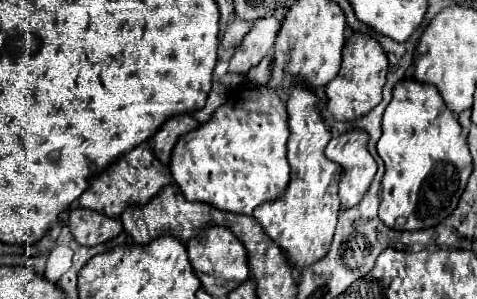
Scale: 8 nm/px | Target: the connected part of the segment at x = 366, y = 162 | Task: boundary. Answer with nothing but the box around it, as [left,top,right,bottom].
[326,129,376,209]

